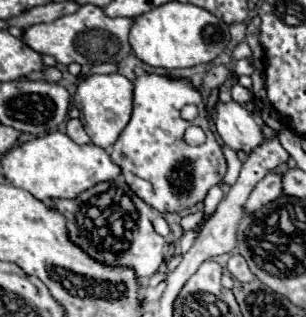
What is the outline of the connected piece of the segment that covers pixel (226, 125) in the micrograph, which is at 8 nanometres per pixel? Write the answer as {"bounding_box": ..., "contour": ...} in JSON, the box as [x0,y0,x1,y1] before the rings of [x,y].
{"bounding_box":[216,100,264,152],"contour":[[[234,100],[216,102],[216,130],[224,144],[234,150],[250,152],[264,140],[254,116]]]}

